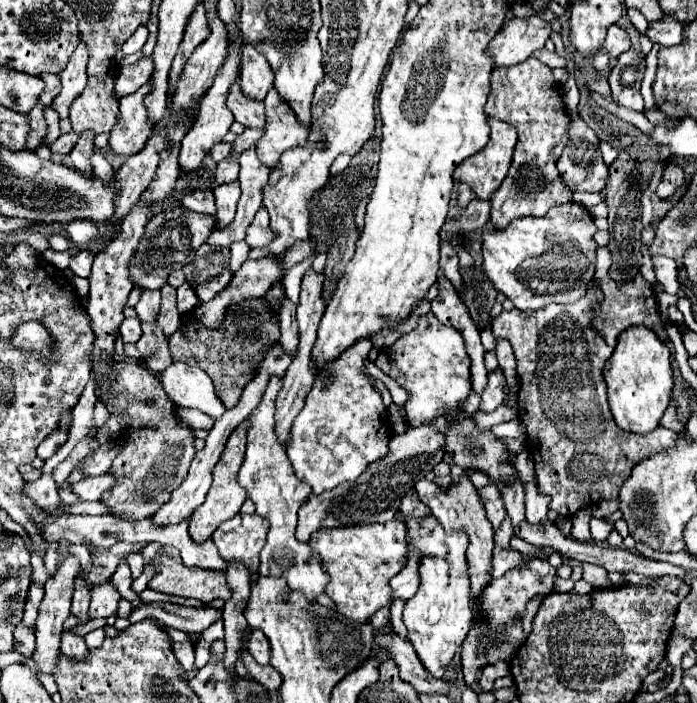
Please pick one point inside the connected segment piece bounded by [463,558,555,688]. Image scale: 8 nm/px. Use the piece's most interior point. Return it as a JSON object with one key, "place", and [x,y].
{"place":[486,643]}

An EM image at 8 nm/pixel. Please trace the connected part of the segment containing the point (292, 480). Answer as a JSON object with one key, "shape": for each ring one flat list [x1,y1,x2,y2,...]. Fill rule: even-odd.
{"shape":[[279,378,269,380,261,404,249,416,251,428,247,430,247,452,243,466,239,470,239,484,247,490,247,496,255,502,257,508,255,512,271,524,267,532,267,544,261,550,259,574,265,576,273,568,279,568,283,570,283,578,287,580,287,586,291,590,299,590,305,594,309,602,315,602,317,596,325,592,325,586,329,584,331,578,323,570,321,558,313,554,309,542,299,542,295,538,297,510,305,502,305,496,309,496,311,488,297,480,285,450,281,448,281,444,277,444,277,438,273,436,273,404,279,390,281,390,281,380]]}

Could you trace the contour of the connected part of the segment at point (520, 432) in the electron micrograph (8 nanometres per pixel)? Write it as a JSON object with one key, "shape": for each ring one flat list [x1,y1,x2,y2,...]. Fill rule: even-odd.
{"shape":[[519,419,501,423,499,426,493,426,493,432,495,432,495,434,497,434,500,438,527,439,525,426]]}

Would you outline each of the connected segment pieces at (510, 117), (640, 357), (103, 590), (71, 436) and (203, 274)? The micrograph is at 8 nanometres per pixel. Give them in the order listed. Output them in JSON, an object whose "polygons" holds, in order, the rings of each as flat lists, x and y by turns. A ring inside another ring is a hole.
{"polygons":[[[535,58,507,68,495,68,491,74,491,94,485,104,485,114,513,124,519,134,509,174,489,198,489,226,495,230,505,230,515,218,545,216,549,208,571,202,573,192,561,180,555,166,569,142,567,130,571,116,561,102,559,84,555,82,551,68]],[[631,326,619,334,615,352,603,368,607,382,609,408,619,428,633,434,647,434,655,430,671,402,673,372,669,364,669,348,647,326]],[[111,582,99,584,91,588,91,606,89,606,89,618,109,618,117,612,117,602,119,602,119,592]],[[91,372,89,382,86,384,79,401,72,409,73,422,71,430,68,433,68,440,51,457,51,460,61,460,62,462,67,458,77,443,83,439,85,435,90,433,92,427,94,426,93,413,94,405,97,401,94,390,95,374]],[[203,244,195,252,195,258,183,266,187,282,201,302,213,300,221,290,227,288,229,280,233,278,229,256,229,248]]]}

